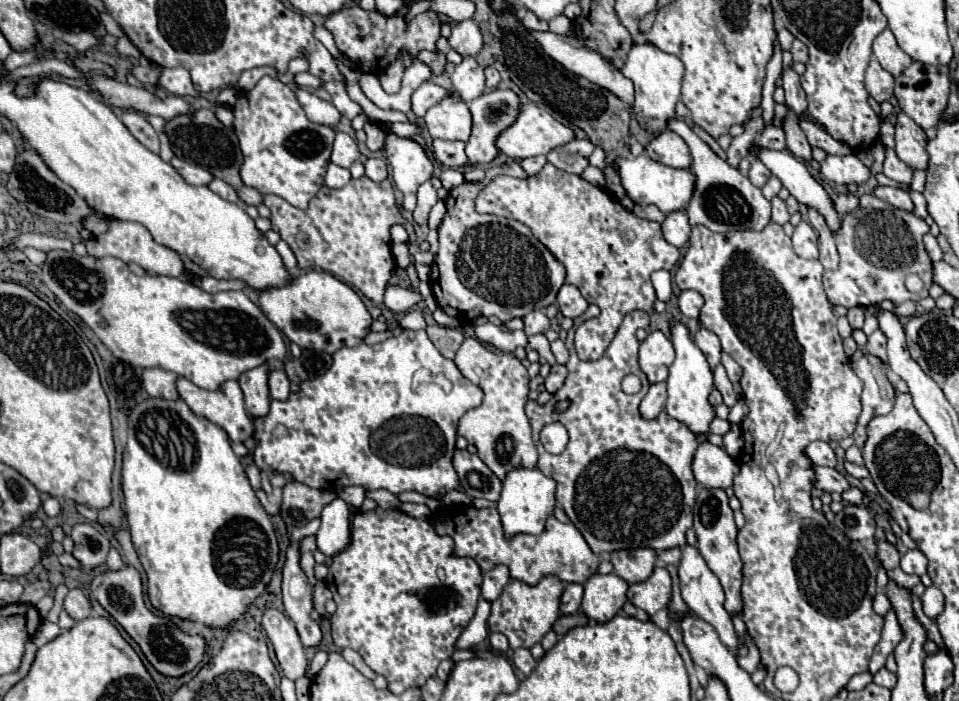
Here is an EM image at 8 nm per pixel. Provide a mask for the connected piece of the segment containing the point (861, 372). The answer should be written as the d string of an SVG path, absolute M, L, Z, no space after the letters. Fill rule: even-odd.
M865 350L865 356L853 362L855 374L863 380L863 394L861 394L861 416L857 420L857 428L853 432L853 440L859 448L863 448L867 440L867 424L875 416L883 416L891 412L895 402L895 390L887 380L887 366Z

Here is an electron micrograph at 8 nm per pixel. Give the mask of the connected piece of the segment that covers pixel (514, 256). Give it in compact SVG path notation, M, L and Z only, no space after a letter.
M519 162L503 164L497 168L489 168L483 182L463 182L461 186L449 190L445 198L447 216L443 218L439 226L439 252L431 264L429 274L429 286L437 298L439 308L463 322L469 322L477 316L497 316L501 322L507 322L511 318L523 318L531 310L545 310L549 304L557 300L557 292L565 282L565 268L561 262L553 258L553 254L531 234L527 226L523 226L517 220L501 220L491 214L479 214L475 212L475 198L477 194L491 182L493 176L507 174L507 176L519 176L527 178Z

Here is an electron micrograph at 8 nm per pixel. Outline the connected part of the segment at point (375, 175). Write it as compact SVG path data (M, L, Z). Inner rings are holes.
M369 158L365 162L365 176L369 176L373 182L381 182L387 178L387 164L381 158Z

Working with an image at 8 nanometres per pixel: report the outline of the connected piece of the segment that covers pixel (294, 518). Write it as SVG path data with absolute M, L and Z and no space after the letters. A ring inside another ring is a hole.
M287 482L283 488L281 518L287 528L301 528L309 520L317 518L325 504L329 504L337 494L331 490L307 488L299 482Z

